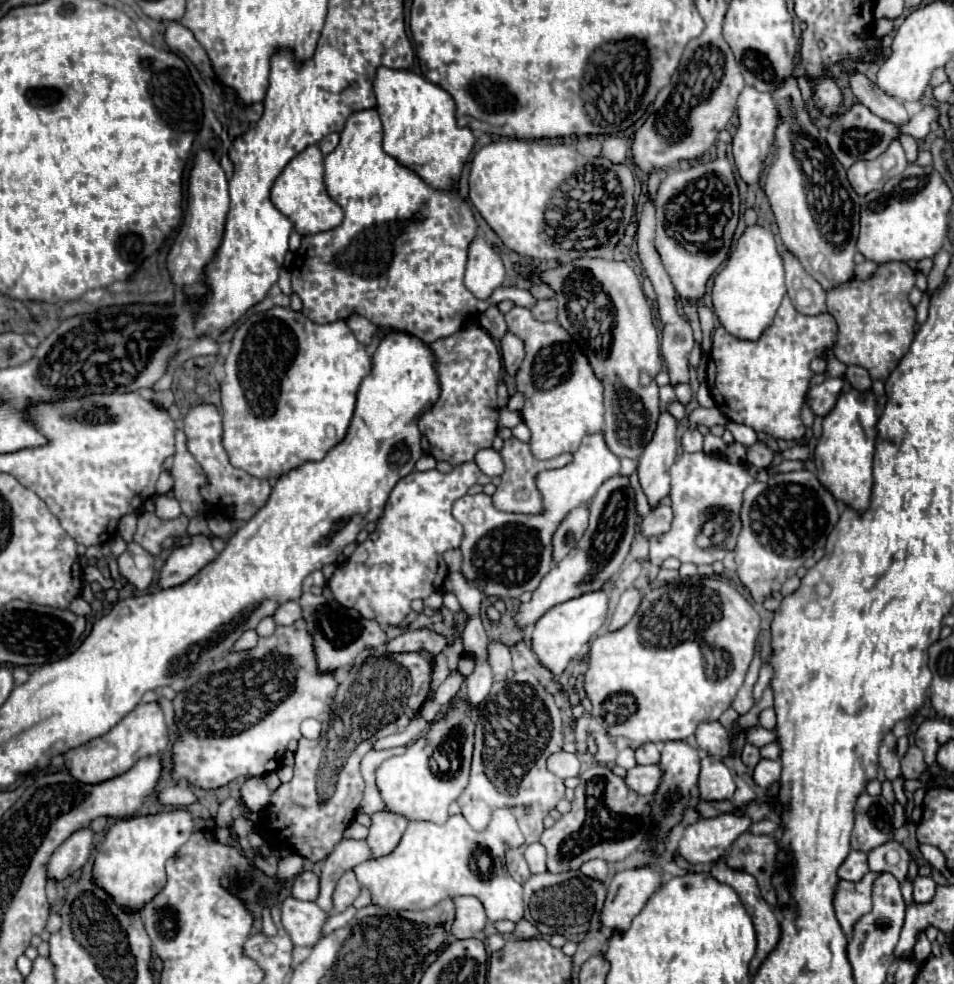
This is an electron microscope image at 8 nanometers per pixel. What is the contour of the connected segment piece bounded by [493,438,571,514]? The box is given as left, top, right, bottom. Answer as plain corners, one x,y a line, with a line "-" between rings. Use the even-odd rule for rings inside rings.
509,438
509,440
505,440
505,444
503,444
501,458
503,458
503,462
505,462
505,472
503,472
503,476
501,476
501,484
497,486
497,490
495,490
495,494
493,494
493,506
495,506
497,510
501,510
501,512
537,514
537,512
541,512
541,494
539,494
537,488
535,488
535,476
537,476
537,472
567,464
567,462
571,460
571,454
561,454
561,456
551,458
551,460
537,460
537,458
531,454
527,442
519,442
517,438

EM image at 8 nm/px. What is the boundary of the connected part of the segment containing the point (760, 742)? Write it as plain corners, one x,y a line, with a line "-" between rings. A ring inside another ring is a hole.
755,726
755,728
749,728
747,730
747,742
755,744
755,746
765,746
765,744
771,744
771,742
777,742
777,734
775,730
765,730
761,726

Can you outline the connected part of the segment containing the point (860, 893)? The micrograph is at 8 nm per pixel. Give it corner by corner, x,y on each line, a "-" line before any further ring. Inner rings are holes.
867,872
861,882
845,882
839,880
833,906
835,906
835,916
843,928
843,932
849,936
853,924
869,912
871,904
871,890
873,882
877,880
879,872

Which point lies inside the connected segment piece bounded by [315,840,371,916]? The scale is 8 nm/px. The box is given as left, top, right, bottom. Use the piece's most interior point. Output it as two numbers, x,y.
348,853

